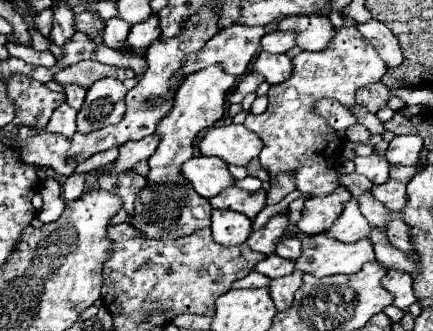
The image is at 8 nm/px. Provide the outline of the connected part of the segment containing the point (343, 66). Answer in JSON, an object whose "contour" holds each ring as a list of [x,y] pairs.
{"contour":[[[345,18],[343,26],[335,28],[333,42],[319,52],[301,52],[293,58],[293,74],[287,82],[269,88],[269,108],[255,116],[247,114],[245,126],[253,130],[263,140],[263,150],[259,154],[261,164],[269,170],[271,182],[279,172],[291,172],[297,190],[303,194],[325,196],[331,194],[339,184],[339,172],[331,166],[325,149],[340,149],[343,145],[337,132],[329,128],[323,118],[313,112],[315,102],[321,98],[335,98],[345,108],[355,106],[355,92],[361,86],[379,82],[387,72],[385,62],[377,56],[375,48],[359,34],[355,20]]]}

